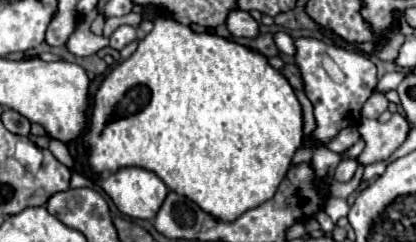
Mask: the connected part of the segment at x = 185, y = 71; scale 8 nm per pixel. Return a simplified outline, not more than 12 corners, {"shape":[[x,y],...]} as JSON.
{"shape":[[171,16],[81,142],[231,222],[273,198],[303,108],[265,54]]}

